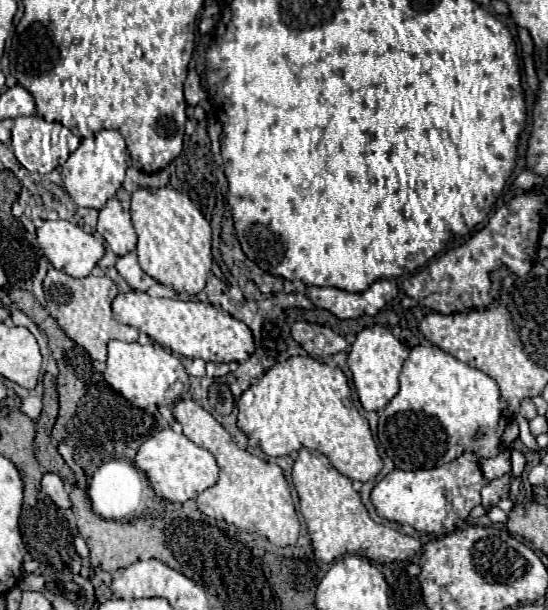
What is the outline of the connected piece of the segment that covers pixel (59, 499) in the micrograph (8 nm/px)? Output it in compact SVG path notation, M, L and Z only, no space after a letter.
M43 474L43 482L41 482L41 490L61 508L71 508L71 500L69 494L65 492L63 480L57 474Z

